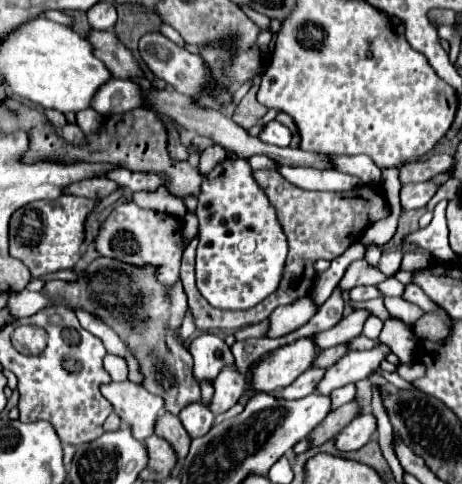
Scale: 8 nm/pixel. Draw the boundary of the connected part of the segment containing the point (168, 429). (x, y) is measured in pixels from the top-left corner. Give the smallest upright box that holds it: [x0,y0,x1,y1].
[155,412,191,460]

